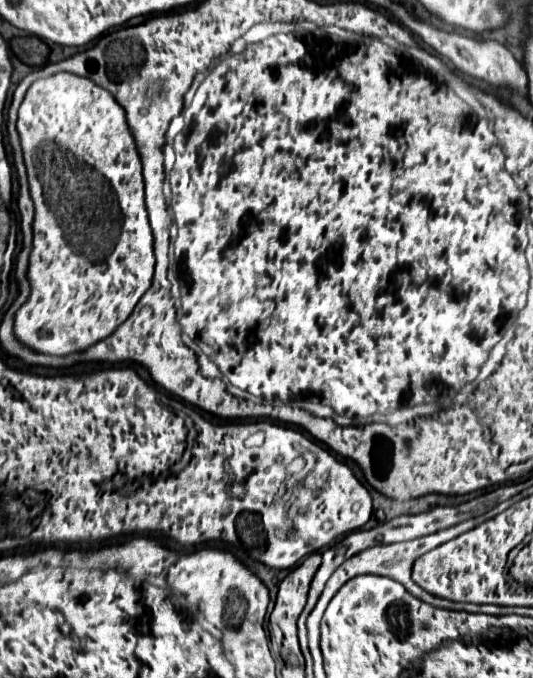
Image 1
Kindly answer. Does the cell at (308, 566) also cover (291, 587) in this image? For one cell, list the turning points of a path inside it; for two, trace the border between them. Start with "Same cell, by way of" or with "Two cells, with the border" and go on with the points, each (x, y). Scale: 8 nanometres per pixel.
Same cell, by way of (295, 579)

